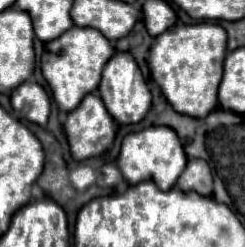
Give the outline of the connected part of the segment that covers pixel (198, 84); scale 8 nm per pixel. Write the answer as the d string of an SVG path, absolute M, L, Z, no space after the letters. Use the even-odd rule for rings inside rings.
M212 22L172 26L172 30L166 30L160 34L160 38L154 40L148 58L150 74L176 112L192 118L206 118L212 110L218 108L216 92L226 58L226 40L226 30Z

